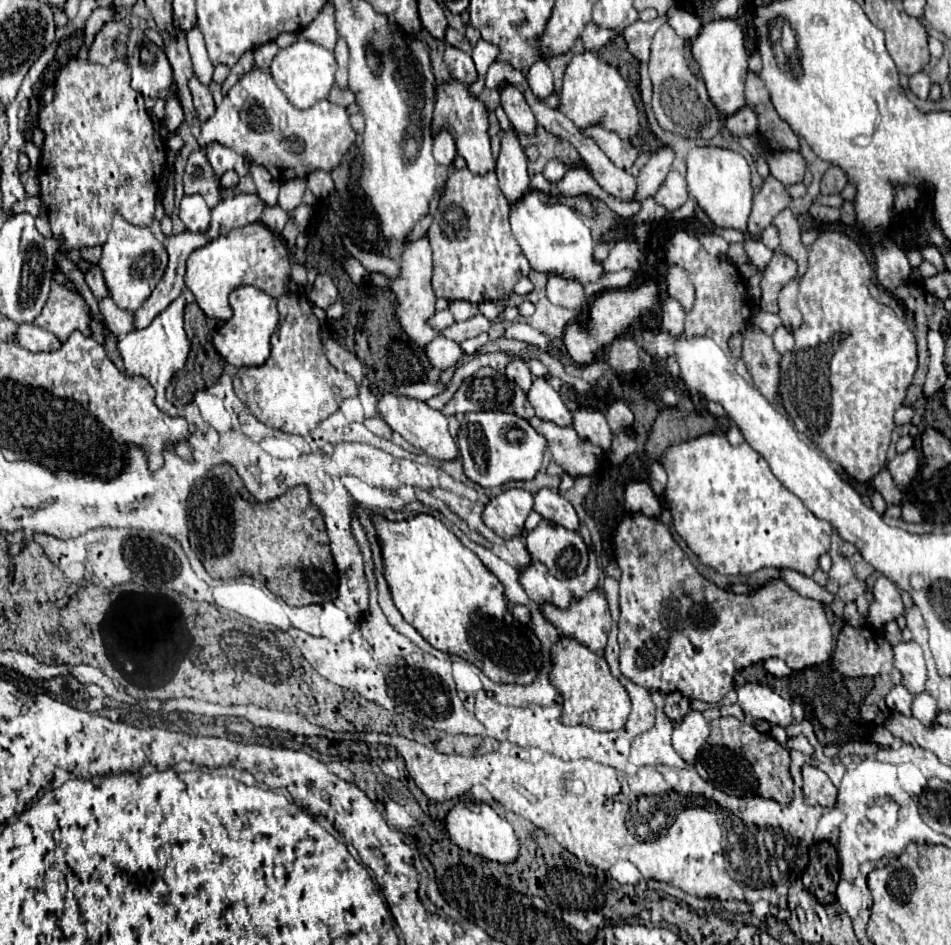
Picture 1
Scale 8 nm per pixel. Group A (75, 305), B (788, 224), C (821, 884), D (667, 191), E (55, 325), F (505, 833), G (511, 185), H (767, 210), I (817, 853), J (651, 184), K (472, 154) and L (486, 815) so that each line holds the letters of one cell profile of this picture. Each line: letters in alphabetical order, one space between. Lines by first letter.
A E
B
C I
D
F L
G
H
J
K

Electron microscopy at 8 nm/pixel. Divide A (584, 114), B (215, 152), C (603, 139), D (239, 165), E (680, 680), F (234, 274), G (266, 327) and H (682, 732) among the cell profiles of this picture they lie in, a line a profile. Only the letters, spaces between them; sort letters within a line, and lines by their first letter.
A
B D
C
E
F
G
H

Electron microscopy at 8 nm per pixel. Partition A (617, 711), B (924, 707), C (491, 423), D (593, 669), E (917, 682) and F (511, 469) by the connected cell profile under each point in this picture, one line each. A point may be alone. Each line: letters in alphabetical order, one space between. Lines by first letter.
A D
B
C F
E

